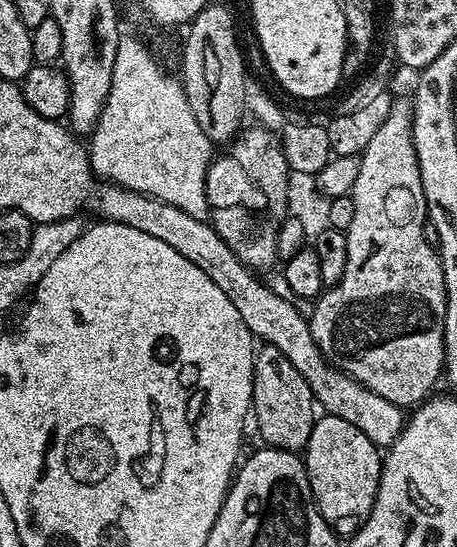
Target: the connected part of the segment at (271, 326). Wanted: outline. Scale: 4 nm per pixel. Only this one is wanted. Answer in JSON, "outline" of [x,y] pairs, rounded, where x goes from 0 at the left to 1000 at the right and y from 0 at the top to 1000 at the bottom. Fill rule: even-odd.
{"outline":[[[223,335],[217,340],[214,362],[206,367],[206,382],[217,389],[217,399],[298,415],[298,422],[315,422],[315,430],[333,430],[350,437],[350,444],[368,444],[376,459],[394,459],[394,466],[403,466],[411,481],[429,481],[429,488],[438,488],[438,495],[446,495],[446,503],[455,503],[455,510],[464,510],[464,517],[473,517],[473,525],[481,525],[481,532],[499,539],[508,561],[525,569],[525,583],[534,583],[549,612],[567,625],[595,631],[619,644],[639,662],[639,671],[648,671],[648,678],[665,686],[689,735],[702,746],[707,740],[713,746],[707,750],[720,761],[770,773],[770,781],[796,788],[796,795],[805,795],[818,814],[860,814],[884,775],[882,742],[849,737],[840,722],[823,722],[779,691],[733,675],[713,658],[700,634],[691,634],[674,581],[648,569],[641,550],[613,547],[613,539],[597,536],[558,494],[525,481],[525,473],[508,466],[508,452],[499,452],[490,437],[481,437],[457,402],[440,404],[411,393],[411,386],[394,386],[394,378],[376,378],[376,371],[359,371],[313,353],[291,353],[287,346],[265,346],[260,338]]]}

